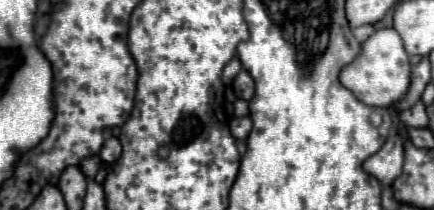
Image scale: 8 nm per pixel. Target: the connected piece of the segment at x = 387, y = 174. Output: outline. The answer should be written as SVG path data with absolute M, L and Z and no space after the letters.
M398 133L390 135L390 139L386 139L380 151L374 153L364 163L366 171L374 175L382 185L392 185L394 179L402 173L402 165L404 165L404 137Z

